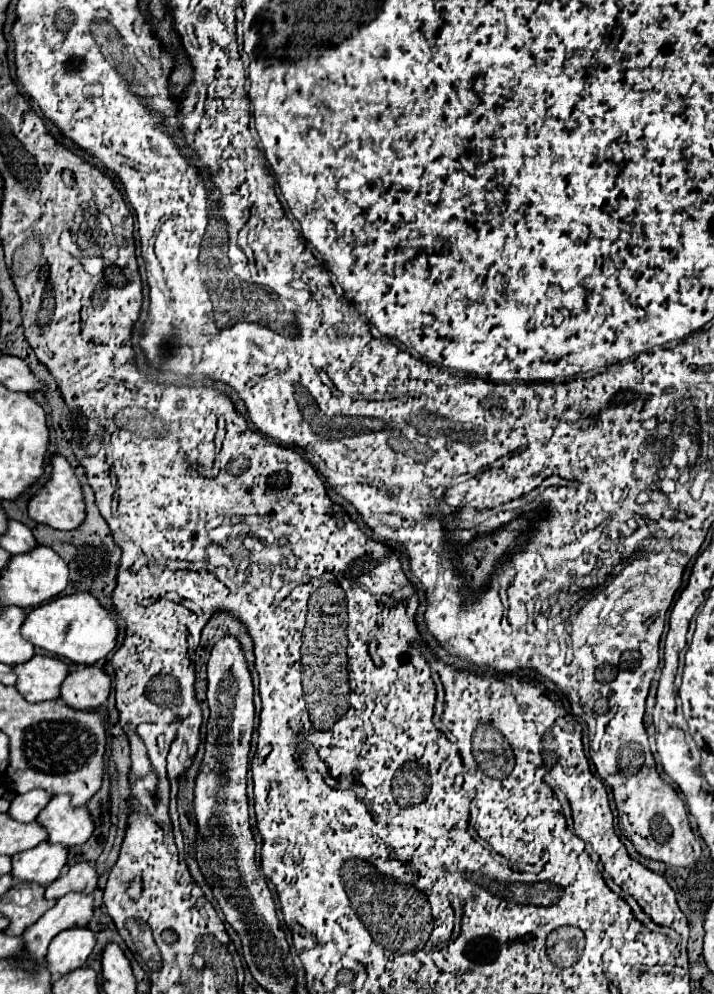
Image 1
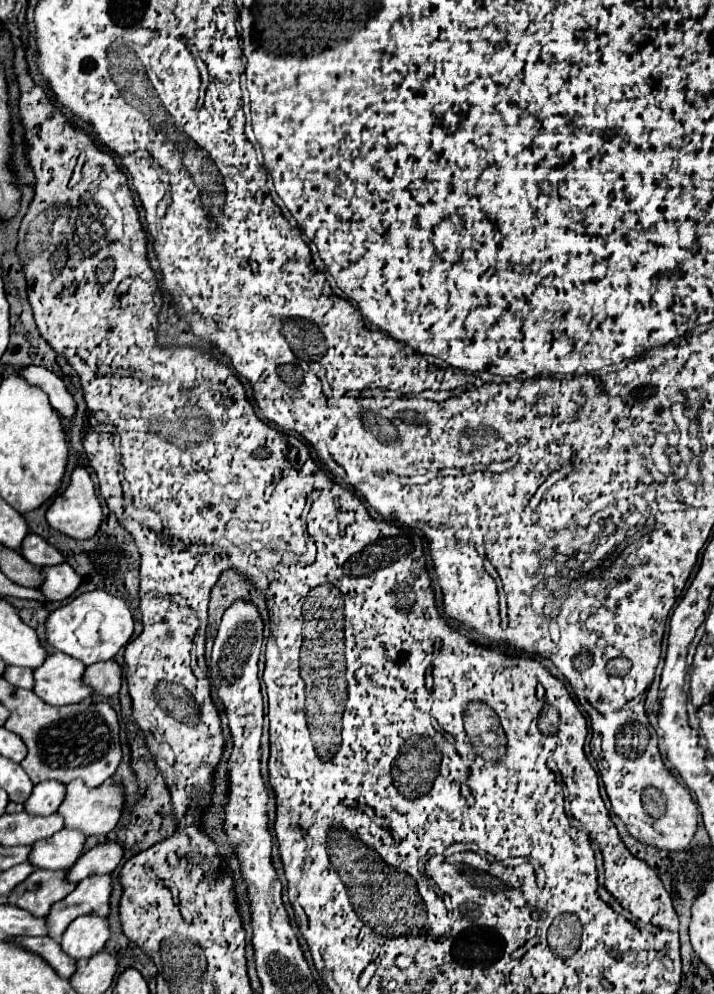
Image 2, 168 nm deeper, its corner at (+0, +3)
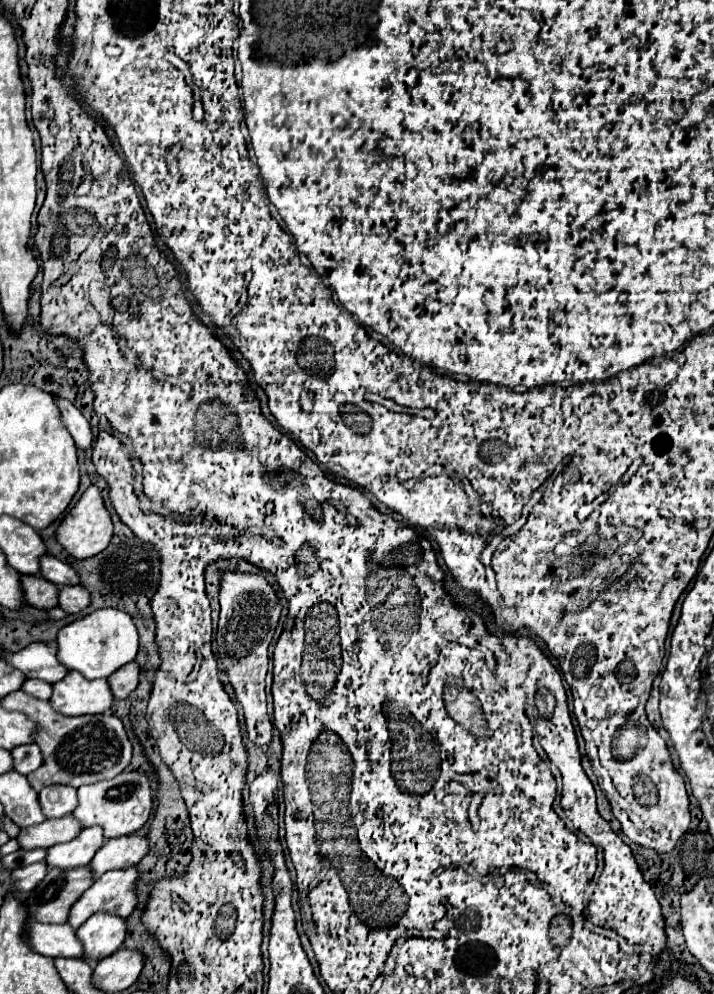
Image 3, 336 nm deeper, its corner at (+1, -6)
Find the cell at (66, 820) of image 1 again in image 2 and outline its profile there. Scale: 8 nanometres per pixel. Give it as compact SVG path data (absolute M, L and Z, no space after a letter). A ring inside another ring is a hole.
M76 779L68 785L66 799L64 799L62 807L58 809L58 813L64 817L64 823L68 829L80 829L80 831L86 831L86 835L102 835L102 833L106 835L118 825L118 821L122 817L124 801L126 799L124 799L122 785L114 785L114 783L106 781L96 789L88 789L82 779Z

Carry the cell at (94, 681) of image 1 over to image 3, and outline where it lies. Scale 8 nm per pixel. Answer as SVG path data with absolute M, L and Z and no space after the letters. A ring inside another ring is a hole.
M129 662L129 664L121 666L117 672L113 672L107 678L107 682L109 682L109 688L111 688L115 700L127 698L139 684L139 664Z

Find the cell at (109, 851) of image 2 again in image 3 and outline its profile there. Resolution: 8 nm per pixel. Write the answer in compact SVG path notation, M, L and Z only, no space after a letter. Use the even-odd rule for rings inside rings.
M139 836L111 838L105 846L101 846L97 850L97 854L93 856L93 860L89 864L93 878L97 878L109 870L135 866L147 854L147 848L149 848L147 838L139 838Z

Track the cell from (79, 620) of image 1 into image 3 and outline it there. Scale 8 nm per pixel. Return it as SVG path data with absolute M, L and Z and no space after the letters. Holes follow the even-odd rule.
M99 608L83 618L73 620L57 632L57 660L69 670L81 672L85 678L107 678L111 672L131 662L137 654L137 628L127 612L117 608Z

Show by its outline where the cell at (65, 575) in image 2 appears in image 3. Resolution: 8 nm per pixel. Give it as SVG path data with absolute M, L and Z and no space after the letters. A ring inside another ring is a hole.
M81 584L59 588L59 606L61 606L65 612L77 614L77 612L81 612L87 604L89 604L89 592L85 592L85 588L83 588Z

